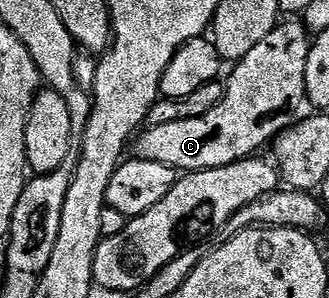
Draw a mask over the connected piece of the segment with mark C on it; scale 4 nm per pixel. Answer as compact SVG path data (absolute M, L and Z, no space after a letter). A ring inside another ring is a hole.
M303 22L277 23L264 40L258 41L233 66L236 68L232 76L224 83L222 101L210 113L141 130L134 143L135 158L162 161L162 165L170 165L178 173L187 173L218 169L255 156L259 147L267 143L269 146L276 136L291 127L297 118L296 110L305 106L306 57L310 57L311 48L310 32Z

